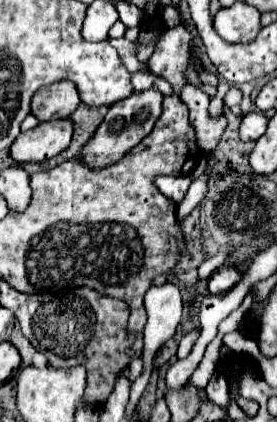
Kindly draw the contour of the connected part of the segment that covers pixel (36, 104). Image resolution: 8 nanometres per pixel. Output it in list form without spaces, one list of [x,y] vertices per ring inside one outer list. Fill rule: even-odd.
[[[65,80],[39,88],[31,100],[31,112],[39,118],[39,122],[63,120],[69,118],[79,104],[81,100],[75,84]]]

